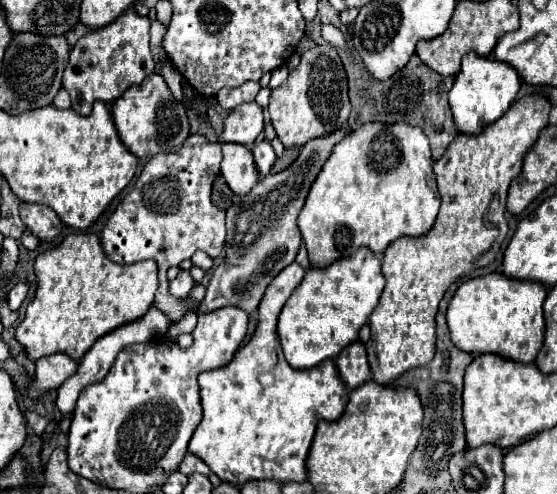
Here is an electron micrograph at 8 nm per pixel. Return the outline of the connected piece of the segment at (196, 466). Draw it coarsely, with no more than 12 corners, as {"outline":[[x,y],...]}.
{"outline":[[188,454],[178,470],[186,476],[200,472],[210,476],[208,464],[196,454]]}

